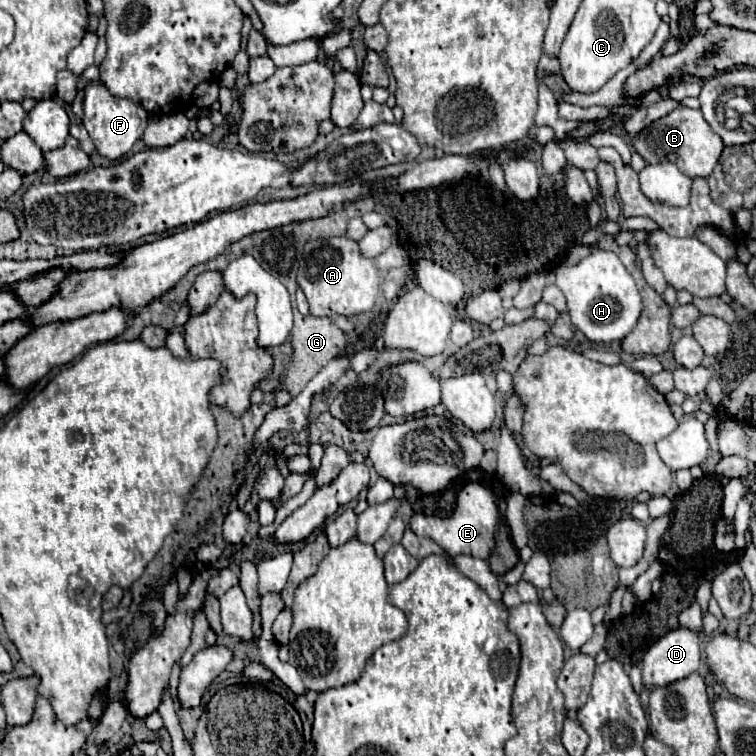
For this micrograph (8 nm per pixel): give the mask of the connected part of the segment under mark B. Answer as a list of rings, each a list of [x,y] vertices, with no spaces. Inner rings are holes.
[[[678,107],[666,117],[654,121],[652,125],[644,127],[642,133],[632,141],[632,147],[644,157],[646,163],[662,163],[670,161],[676,163],[682,173],[688,177],[708,177],[718,163],[718,157],[724,149],[722,139],[710,129],[710,125],[704,121],[702,113],[698,109],[690,107]]]

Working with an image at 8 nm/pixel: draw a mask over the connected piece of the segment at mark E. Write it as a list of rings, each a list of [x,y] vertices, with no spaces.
[[[468,483],[458,493],[458,507],[454,509],[454,515],[440,519],[440,517],[426,517],[426,515],[414,515],[410,521],[410,529],[418,537],[430,537],[434,539],[448,557],[456,555],[472,555],[478,559],[488,559],[490,551],[494,549],[494,533],[498,523],[498,507],[494,503],[494,493],[480,483]]]

